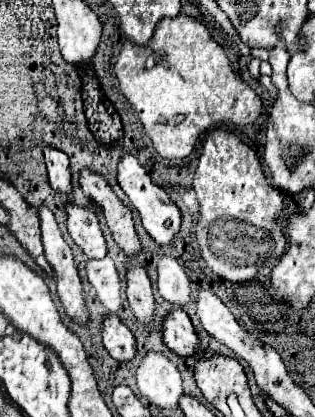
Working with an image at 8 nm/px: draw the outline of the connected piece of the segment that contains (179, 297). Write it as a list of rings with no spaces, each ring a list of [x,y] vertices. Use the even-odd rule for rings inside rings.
[[[162,256],[158,262],[158,292],[170,304],[184,308],[192,302],[192,280],[186,276],[184,268],[172,258]]]

